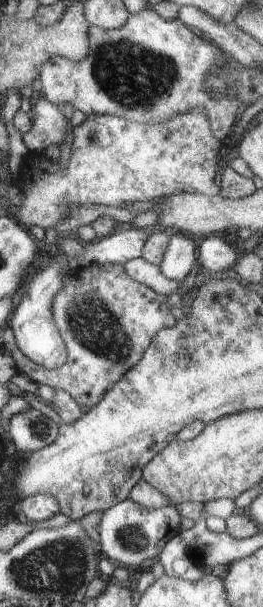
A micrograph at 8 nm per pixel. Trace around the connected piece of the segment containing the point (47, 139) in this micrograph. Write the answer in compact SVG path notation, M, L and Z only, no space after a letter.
M40 96L33 101L31 130L22 134L22 140L32 153L42 154L53 144L61 147L67 134L67 119L58 106Z

